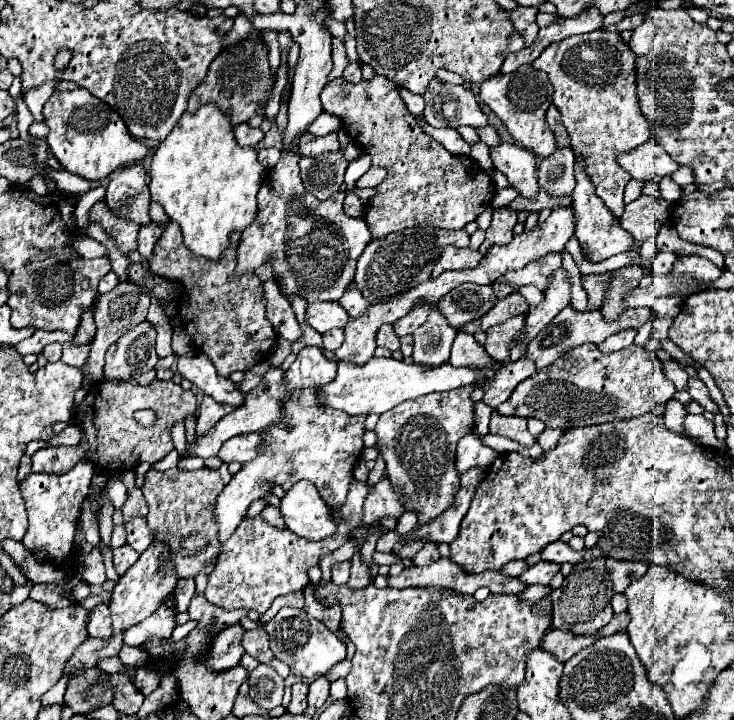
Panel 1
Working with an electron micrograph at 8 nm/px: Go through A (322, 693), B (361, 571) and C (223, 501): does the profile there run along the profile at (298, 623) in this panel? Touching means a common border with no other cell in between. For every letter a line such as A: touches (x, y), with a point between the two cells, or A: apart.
A: touches (316, 678)
B: apart
C: apart

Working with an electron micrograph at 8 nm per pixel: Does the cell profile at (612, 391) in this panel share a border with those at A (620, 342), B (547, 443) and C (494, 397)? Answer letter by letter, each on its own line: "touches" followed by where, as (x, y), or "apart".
A: touches (613, 351)
B: touches (555, 428)
C: touches (515, 387)

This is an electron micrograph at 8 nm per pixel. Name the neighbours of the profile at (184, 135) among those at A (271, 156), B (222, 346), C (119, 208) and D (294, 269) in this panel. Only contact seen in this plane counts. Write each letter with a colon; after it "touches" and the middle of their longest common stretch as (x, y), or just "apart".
A: touches (260, 162)
B: touches (202, 255)
C: touches (149, 192)
D: touches (256, 202)

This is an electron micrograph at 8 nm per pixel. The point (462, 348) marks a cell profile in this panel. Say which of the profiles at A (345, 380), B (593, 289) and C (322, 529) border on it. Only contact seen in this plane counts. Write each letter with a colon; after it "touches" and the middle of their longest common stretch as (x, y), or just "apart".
A: touches (467, 365)
B: apart
C: apart

